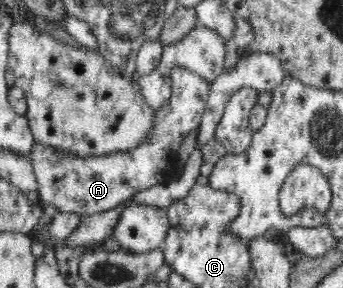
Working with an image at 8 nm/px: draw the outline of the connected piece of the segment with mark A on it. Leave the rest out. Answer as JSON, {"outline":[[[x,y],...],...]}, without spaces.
{"outline":[[[185,66],[175,67],[170,75],[171,97],[169,103],[156,109],[154,136],[134,150],[90,158],[75,158],[33,144],[31,160],[37,190],[41,202],[54,204],[62,212],[92,215],[117,208],[137,192],[156,185],[166,185],[178,167],[178,150],[184,136],[198,128],[209,95],[206,79],[196,75]]]}

